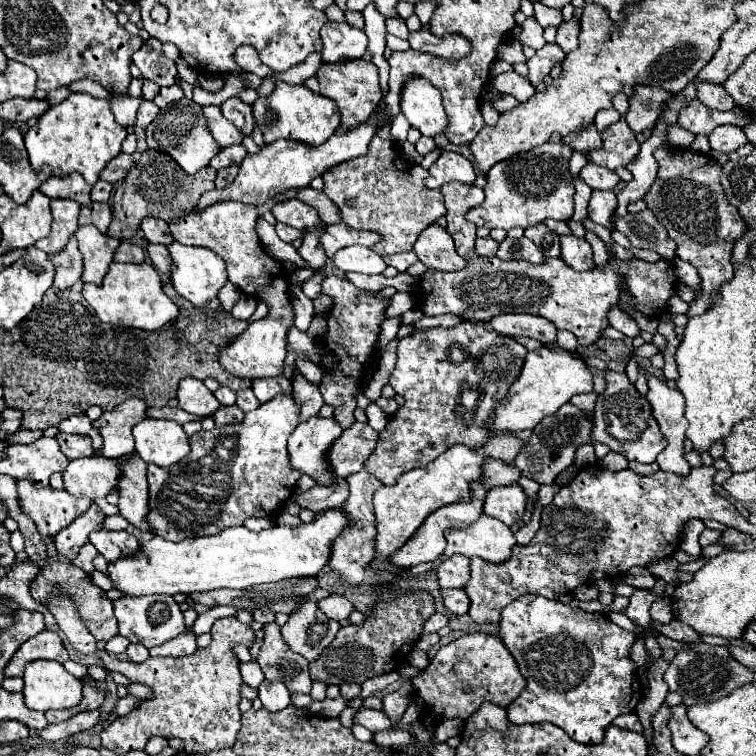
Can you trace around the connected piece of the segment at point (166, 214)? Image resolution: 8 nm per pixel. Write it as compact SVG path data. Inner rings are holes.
M145 150L113 194L113 222L107 230L107 236L129 240L137 234L141 220L147 216L159 216L165 222L171 222L181 212L193 210L199 202L199 196L215 188L215 174L217 172L211 166L201 168L197 174L187 174L171 156L159 150Z

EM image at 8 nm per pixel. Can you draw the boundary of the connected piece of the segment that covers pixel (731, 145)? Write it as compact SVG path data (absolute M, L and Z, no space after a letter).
M719 126L709 136L711 148L719 150L719 152L725 152L725 154L737 150L745 142L747 142L747 136L743 134L741 128L735 128L735 126Z

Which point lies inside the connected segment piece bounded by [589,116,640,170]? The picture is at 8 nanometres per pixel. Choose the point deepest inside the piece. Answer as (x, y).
(620, 147)

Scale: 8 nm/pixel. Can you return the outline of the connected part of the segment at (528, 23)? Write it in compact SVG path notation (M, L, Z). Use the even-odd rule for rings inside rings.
M534 16L527 18L522 24L522 28L523 31L518 40L523 46L530 46L538 50L546 44L543 38L543 28L539 26Z

